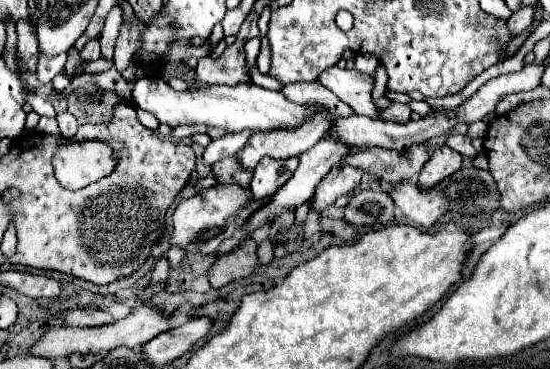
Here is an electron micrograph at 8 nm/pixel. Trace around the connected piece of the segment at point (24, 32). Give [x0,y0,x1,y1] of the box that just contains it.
[16,20,40,72]

